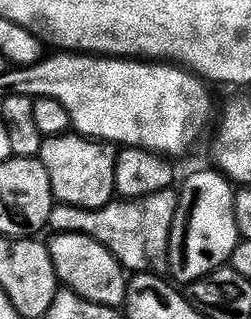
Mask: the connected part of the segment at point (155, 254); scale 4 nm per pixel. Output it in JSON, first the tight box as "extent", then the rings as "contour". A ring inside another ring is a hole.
{"extent":[49,187,179,274],"contour":[[[174,187],[147,196],[144,200],[116,198],[103,208],[78,208],[56,203],[49,214],[52,233],[81,234],[93,238],[111,251],[128,273],[163,274],[169,268],[171,231],[177,218],[179,194]]]}

